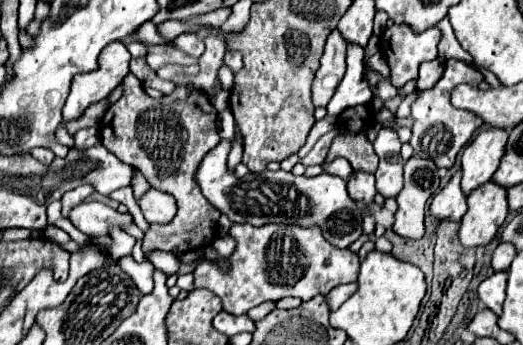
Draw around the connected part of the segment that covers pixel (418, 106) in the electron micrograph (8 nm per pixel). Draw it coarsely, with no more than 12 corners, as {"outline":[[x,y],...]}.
{"outline":[[449,59],[443,77],[417,91],[411,147],[417,157],[451,167],[483,125],[451,105],[459,83],[483,75]]}

